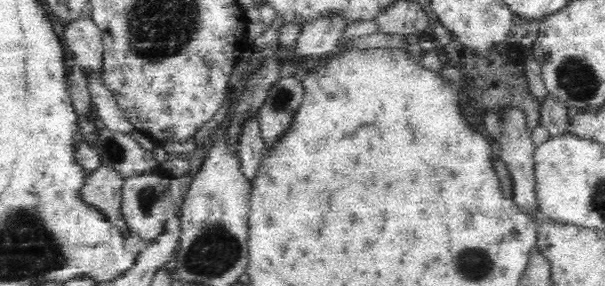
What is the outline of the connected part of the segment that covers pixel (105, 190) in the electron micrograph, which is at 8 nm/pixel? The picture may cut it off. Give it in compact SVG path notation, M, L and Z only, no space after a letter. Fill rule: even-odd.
M103 164L87 176L83 197L92 207L101 210L110 222L116 222L123 218L124 183L125 178L117 170Z

